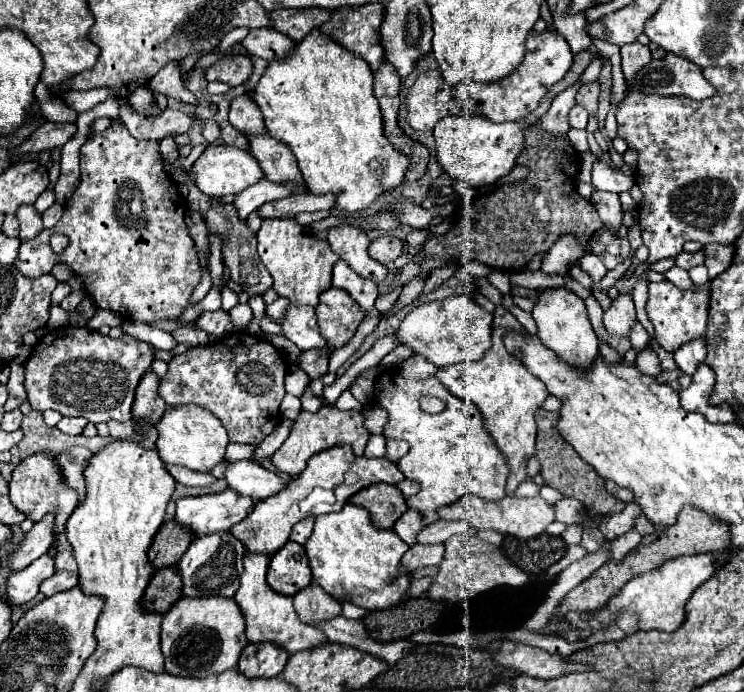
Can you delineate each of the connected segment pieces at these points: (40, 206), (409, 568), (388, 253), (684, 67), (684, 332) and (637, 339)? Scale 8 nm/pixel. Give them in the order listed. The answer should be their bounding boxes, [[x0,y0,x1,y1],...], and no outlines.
[[34,190,54,212],[400,544,444,574],[368,236,404,264],[636,54,716,100],[646,280,710,352],[630,324,648,350]]

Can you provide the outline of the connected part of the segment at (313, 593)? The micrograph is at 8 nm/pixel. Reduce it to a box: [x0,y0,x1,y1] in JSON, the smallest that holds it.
[294,584,342,624]

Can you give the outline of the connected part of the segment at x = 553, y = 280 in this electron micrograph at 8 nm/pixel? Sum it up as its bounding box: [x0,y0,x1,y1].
[510,270,572,290]

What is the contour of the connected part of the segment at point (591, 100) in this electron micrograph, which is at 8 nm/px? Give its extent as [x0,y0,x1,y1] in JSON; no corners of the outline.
[576,82,600,114]

